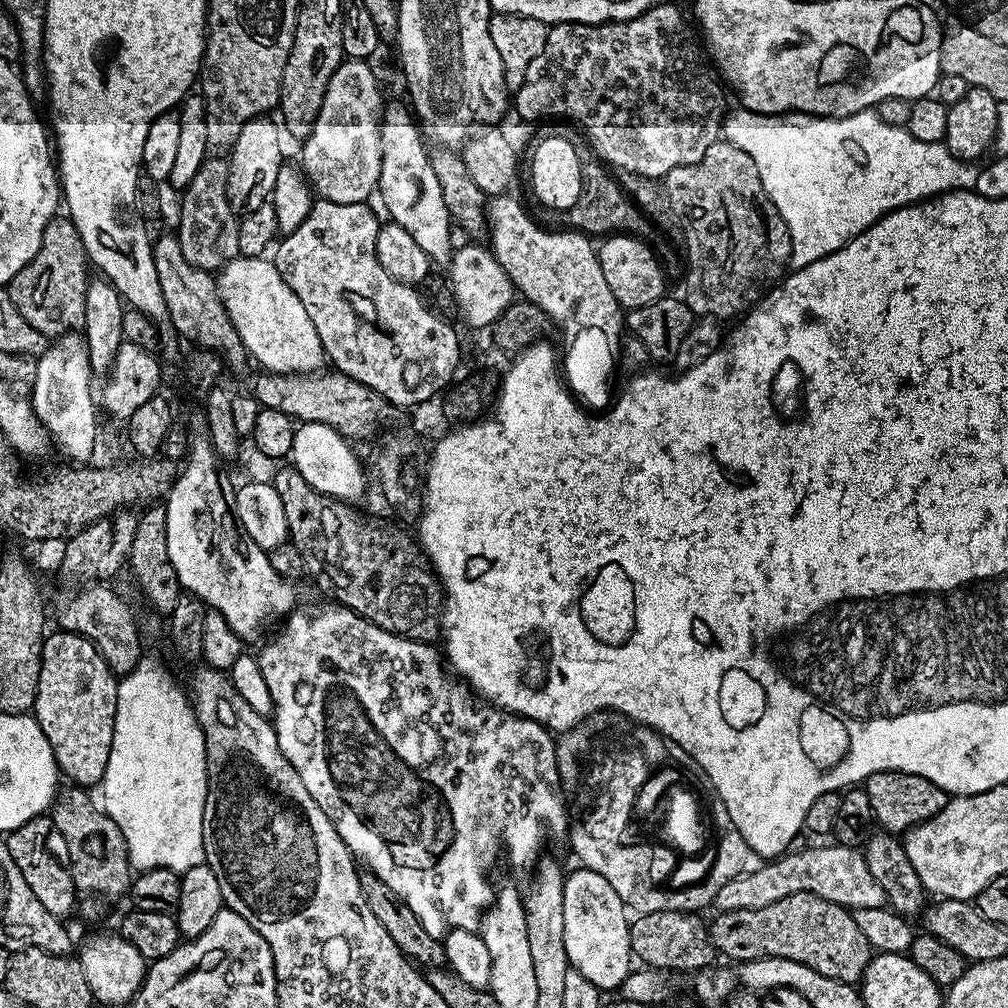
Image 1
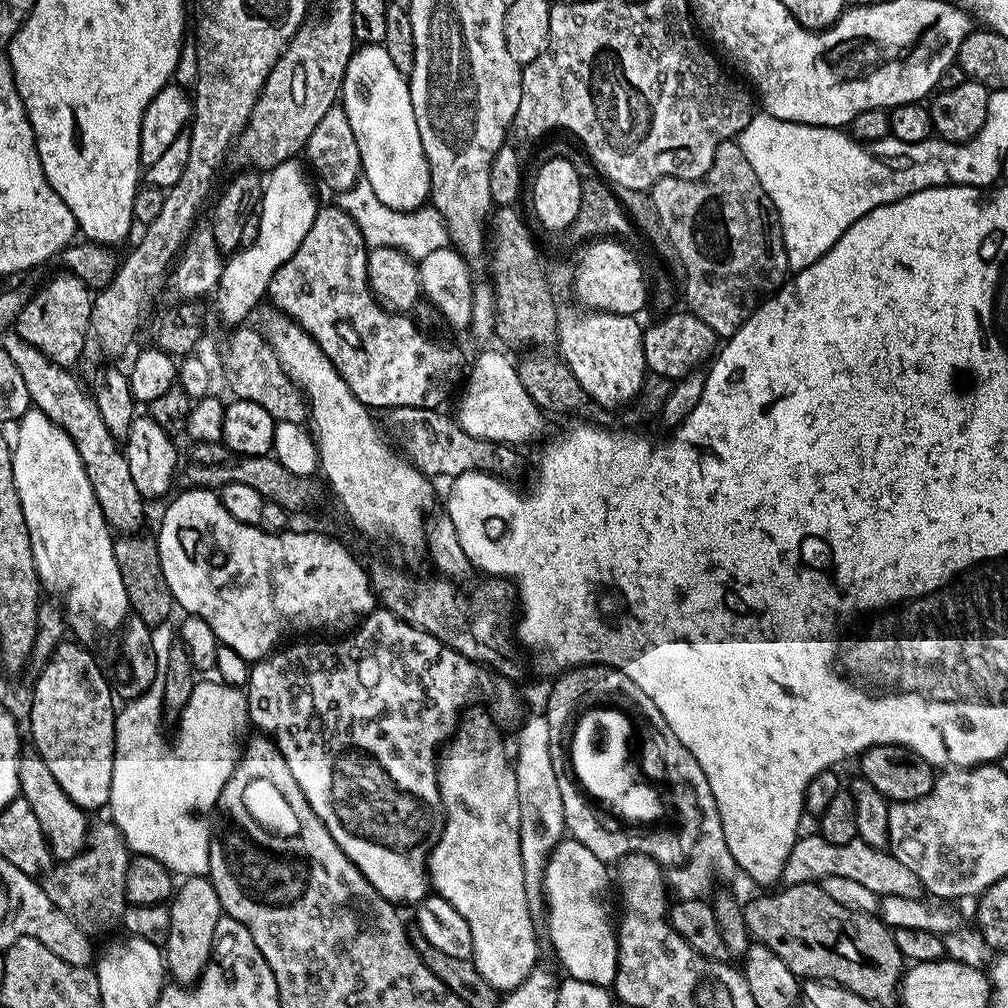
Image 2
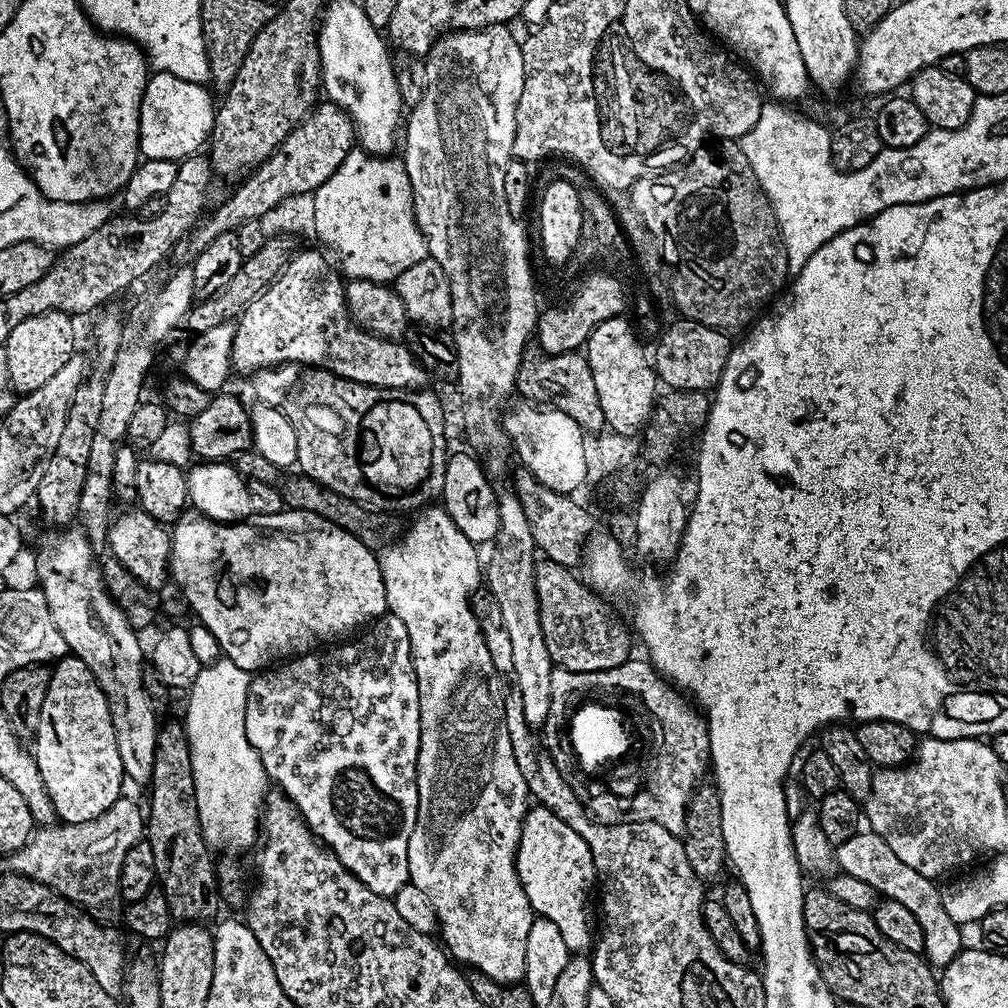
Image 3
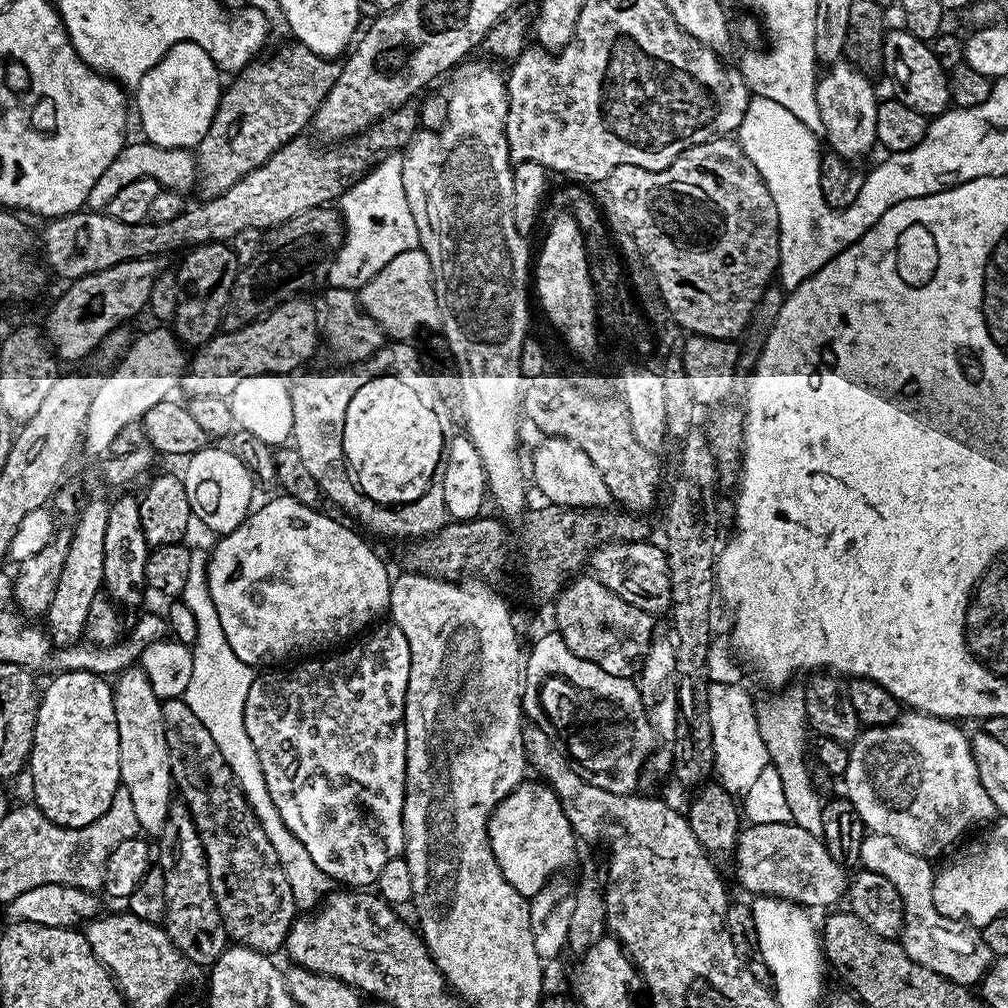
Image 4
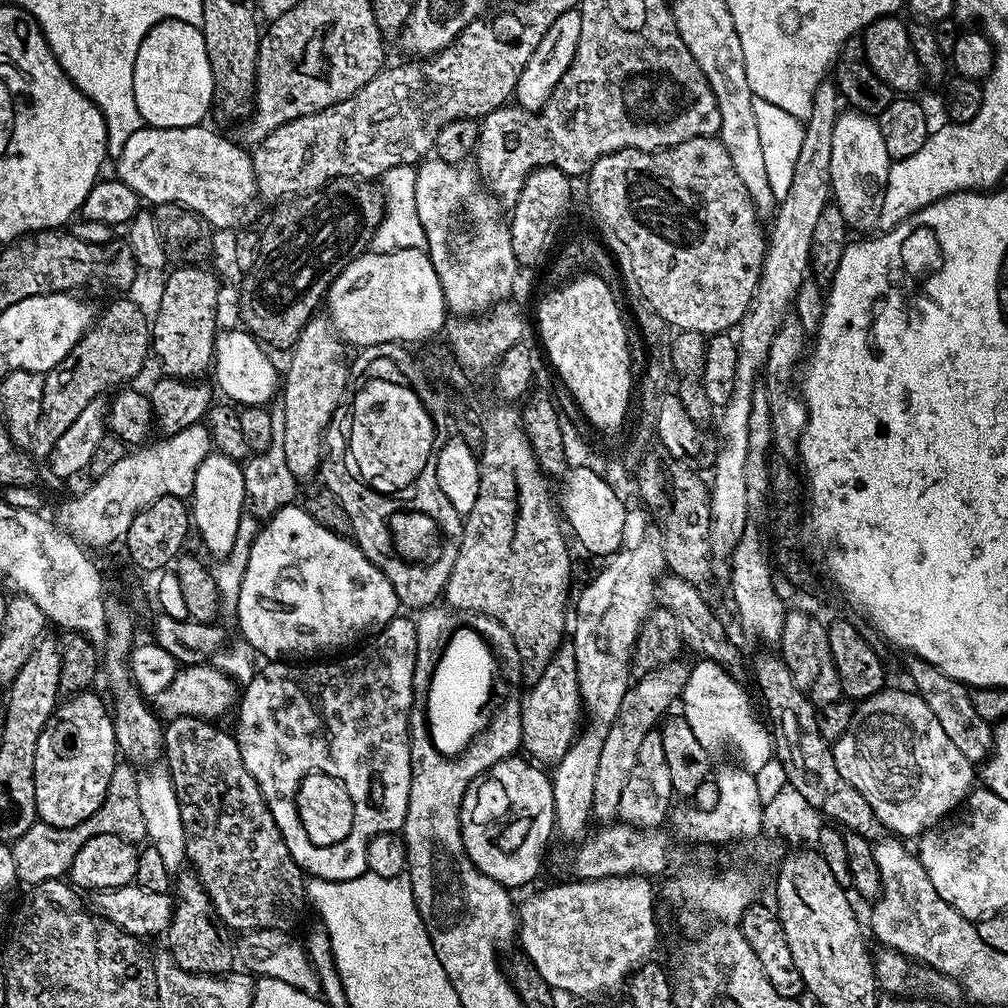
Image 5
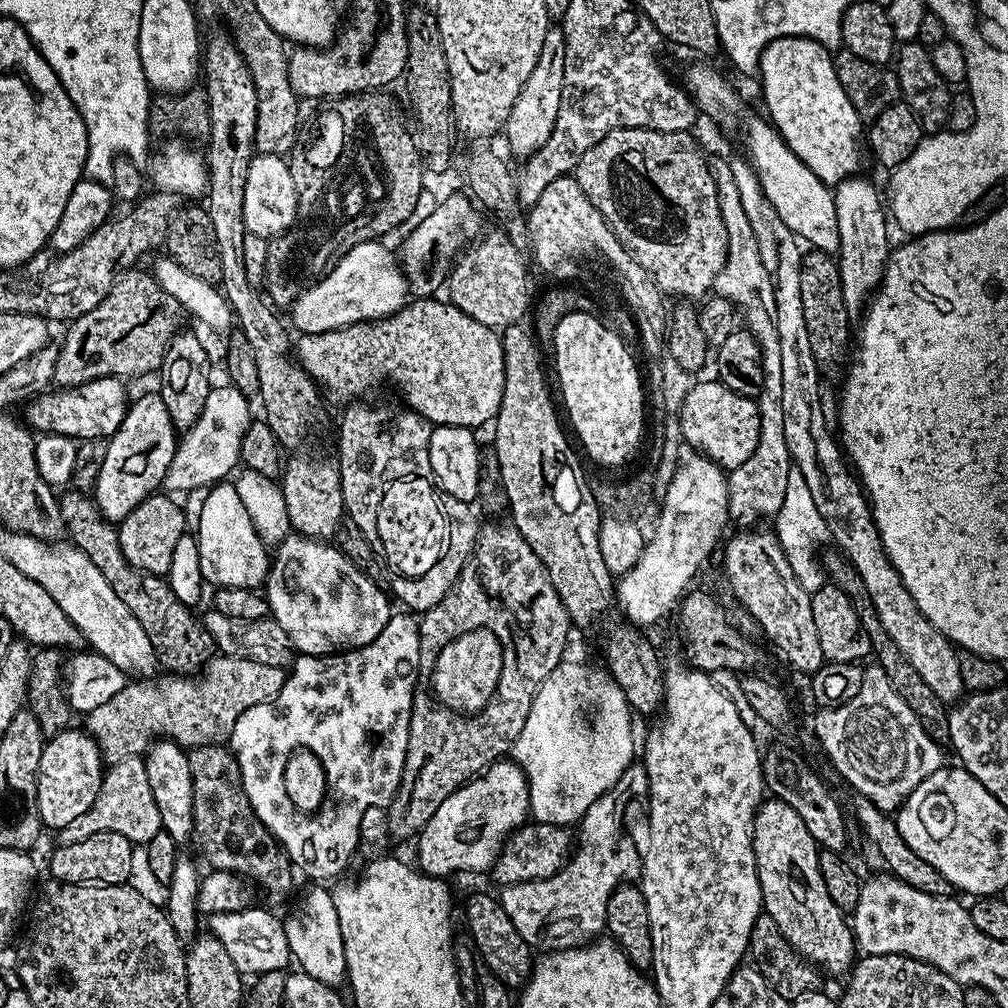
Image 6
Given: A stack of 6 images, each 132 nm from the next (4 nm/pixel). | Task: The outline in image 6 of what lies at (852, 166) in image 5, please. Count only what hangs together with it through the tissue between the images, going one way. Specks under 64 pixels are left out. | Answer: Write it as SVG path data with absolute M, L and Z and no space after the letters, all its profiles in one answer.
M860 179L843 180L834 188L838 237L841 238L838 263L842 294L845 295L845 304L852 314L859 313L869 297L875 293L881 278L884 277L884 268L888 264L890 255L890 243L888 244L890 220L886 215L885 201L884 204L880 201L880 192L870 181Z

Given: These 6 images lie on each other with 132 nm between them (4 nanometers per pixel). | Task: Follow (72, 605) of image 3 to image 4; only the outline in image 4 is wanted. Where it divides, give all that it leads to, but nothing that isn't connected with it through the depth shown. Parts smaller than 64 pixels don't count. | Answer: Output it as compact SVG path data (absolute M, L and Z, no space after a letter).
M139 666L128 667L115 677L112 697L118 722L120 783L130 790L141 833L159 834L164 829L168 808L174 803L170 758L163 732L162 701L154 694L144 669Z

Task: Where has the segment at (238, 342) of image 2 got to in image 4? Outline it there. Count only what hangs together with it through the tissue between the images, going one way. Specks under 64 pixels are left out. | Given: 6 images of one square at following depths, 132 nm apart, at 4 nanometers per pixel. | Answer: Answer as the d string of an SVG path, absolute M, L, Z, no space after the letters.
M361 362L351 366L340 366L337 372L308 372L305 376L297 375L291 381L292 405L294 406L294 426L290 437L291 443L301 454L303 463L307 465L314 482L318 482L321 493L328 496L341 508L345 517L354 518L356 508L352 504L372 504L380 512L392 513L392 520L400 524L400 533L404 532L405 515L394 504L379 504L368 497L360 488L348 488L348 480L344 480L344 468L340 468L340 424L344 424L344 404L348 404L348 396L372 376L371 371L378 371L379 364Z

